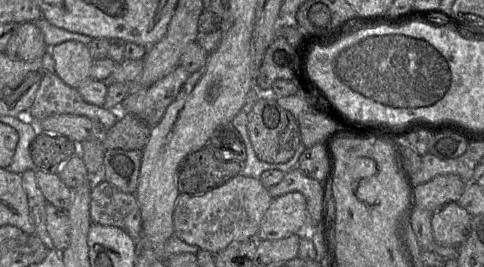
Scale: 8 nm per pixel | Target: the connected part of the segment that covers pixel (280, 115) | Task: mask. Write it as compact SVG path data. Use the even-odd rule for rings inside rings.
M272 90L259 91L258 100L247 114L247 130L259 160L269 164L289 161L300 144L300 129L295 117L277 103Z

